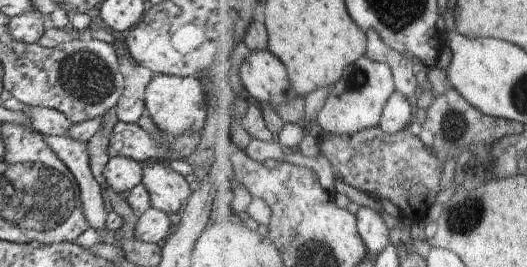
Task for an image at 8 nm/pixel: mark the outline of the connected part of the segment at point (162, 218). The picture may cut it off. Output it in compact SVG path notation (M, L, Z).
M150 207L137 217L134 227L134 236L142 242L154 242L158 244L160 240L168 237L171 230L170 218L164 211Z

